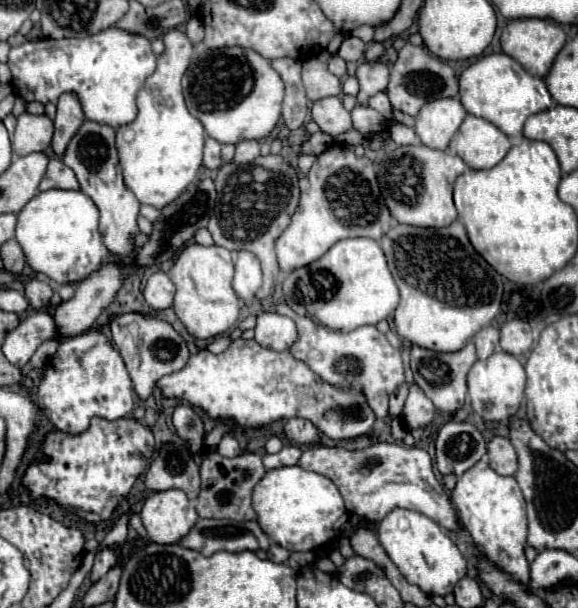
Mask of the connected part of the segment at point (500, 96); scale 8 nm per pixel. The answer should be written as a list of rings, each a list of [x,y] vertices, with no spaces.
[[[506,53],[484,55],[462,71],[460,101],[470,115],[476,115],[494,123],[508,137],[520,135],[522,125],[530,115],[552,107],[552,97],[546,91],[542,79],[536,79],[530,73],[526,73],[522,65],[512,57],[508,57]]]

